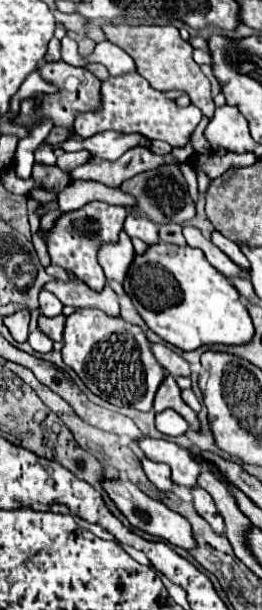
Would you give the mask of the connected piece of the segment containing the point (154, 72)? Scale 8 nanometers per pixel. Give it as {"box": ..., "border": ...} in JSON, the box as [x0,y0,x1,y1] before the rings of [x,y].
{"box":[102,24,214,120],"border":[[[102,24],[106,40],[118,44],[124,52],[128,52],[136,64],[138,74],[142,74],[154,90],[168,92],[180,90],[186,92],[194,106],[202,110],[202,114],[212,120],[214,116],[214,102],[210,96],[210,82],[202,74],[200,66],[192,60],[192,46],[180,38],[178,28],[166,26],[128,26],[128,24]]]}

